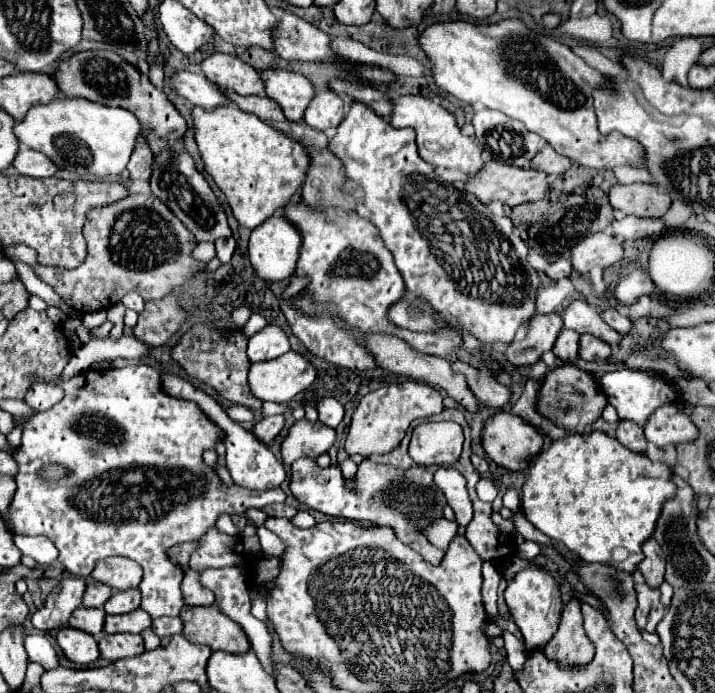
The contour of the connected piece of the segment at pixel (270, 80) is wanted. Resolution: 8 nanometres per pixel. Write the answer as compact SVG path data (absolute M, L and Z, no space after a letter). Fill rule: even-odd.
M267 69L261 73L265 93L277 101L289 121L301 121L309 101L315 97L311 81L299 73L287 69Z

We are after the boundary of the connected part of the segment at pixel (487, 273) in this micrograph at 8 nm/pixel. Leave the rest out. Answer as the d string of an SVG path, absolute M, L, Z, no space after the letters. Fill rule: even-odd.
M351 103L345 121L337 127L335 137L329 139L329 151L341 159L347 181L363 189L363 205L371 211L371 223L379 229L385 245L393 253L407 291L423 297L431 309L449 313L461 333L473 335L479 345L509 345L517 329L525 327L529 317L535 315L541 285L537 271L527 261L529 247L515 233L511 219L493 215L473 193L439 181L433 167L419 157L413 129L391 127L383 117L377 117L361 103Z

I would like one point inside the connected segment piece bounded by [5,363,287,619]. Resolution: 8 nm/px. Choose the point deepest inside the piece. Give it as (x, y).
(111, 426)

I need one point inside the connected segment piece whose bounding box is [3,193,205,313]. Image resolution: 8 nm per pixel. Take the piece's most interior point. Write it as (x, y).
(136, 244)

